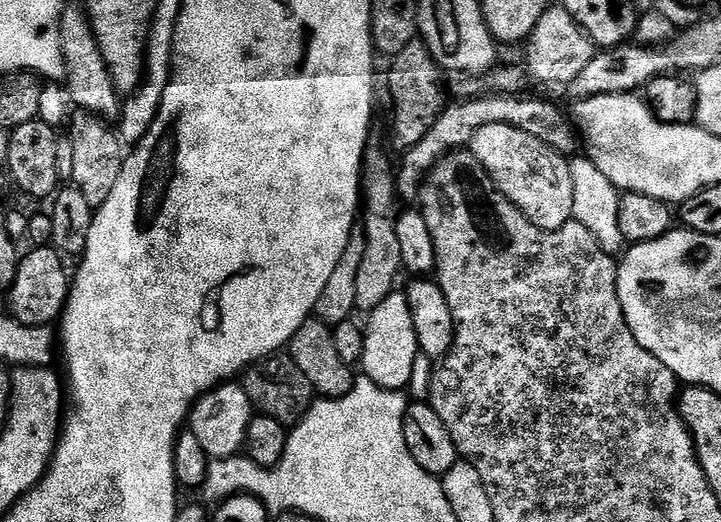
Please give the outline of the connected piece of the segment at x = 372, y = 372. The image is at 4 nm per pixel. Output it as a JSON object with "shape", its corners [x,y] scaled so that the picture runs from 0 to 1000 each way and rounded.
{"shape":[[[555,556],[541,561],[535,579],[516,592],[509,613],[510,621],[505,628],[503,718],[527,743],[564,745],[569,716],[574,716],[577,684],[584,680],[580,648],[574,640],[574,609],[569,609],[564,565]]]}

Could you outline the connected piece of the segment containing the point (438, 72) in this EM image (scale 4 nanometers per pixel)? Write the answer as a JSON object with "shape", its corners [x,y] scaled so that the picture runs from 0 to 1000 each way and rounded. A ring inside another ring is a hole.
{"shape":[[[573,77],[563,96],[542,109],[541,123],[544,132],[538,138],[538,176],[544,182],[544,276],[551,284],[551,293],[559,295],[591,262],[602,234],[614,218],[624,184],[619,174],[617,140],[587,77]]]}

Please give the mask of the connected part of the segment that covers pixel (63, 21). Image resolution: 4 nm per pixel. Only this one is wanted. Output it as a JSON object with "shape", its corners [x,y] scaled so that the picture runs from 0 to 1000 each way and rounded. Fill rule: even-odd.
{"shape":[[[90,13],[85,21],[80,52],[83,56],[83,107],[89,115],[94,184],[107,209],[128,215],[132,222],[155,234],[165,224],[169,205],[168,178],[162,176],[141,111],[139,82],[128,65],[128,48],[121,29],[110,13]]]}

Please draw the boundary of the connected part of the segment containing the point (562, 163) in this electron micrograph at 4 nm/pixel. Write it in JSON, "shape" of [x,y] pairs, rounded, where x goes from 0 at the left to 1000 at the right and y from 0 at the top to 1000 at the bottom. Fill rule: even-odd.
{"shape":[[[691,238],[664,247],[653,268],[652,287],[663,310],[669,310],[693,370],[713,387],[713,395],[741,425],[741,433],[767,444],[795,420],[798,387],[792,318],[763,280],[710,239]]]}

